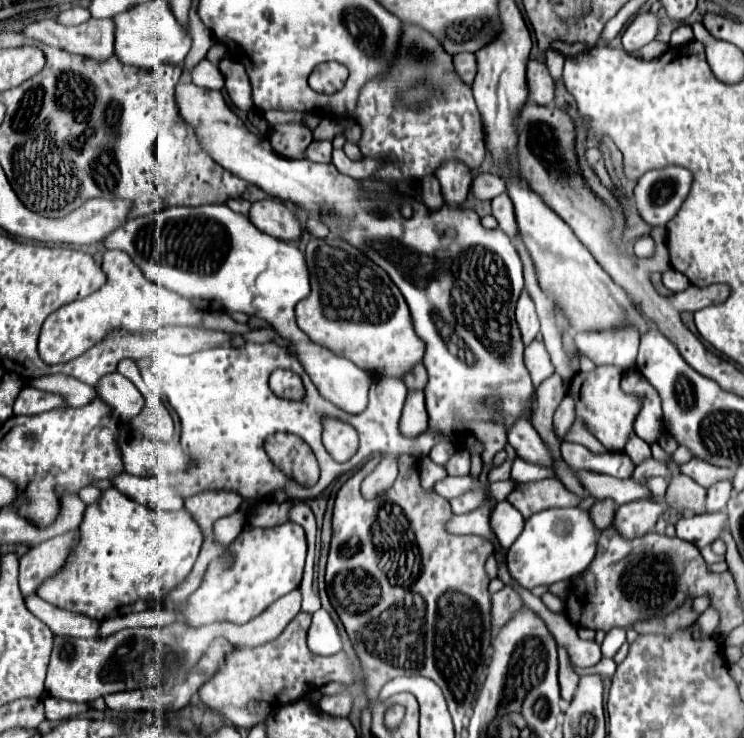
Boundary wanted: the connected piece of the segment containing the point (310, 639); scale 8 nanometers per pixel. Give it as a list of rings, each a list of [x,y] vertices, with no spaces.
[[[319,609],[313,615],[313,623],[307,633],[307,645],[315,655],[335,655],[341,651],[337,627],[325,609]]]

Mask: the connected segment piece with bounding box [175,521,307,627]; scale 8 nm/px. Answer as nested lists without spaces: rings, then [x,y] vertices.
[[[291,521],[271,529],[241,531],[239,537],[231,543],[231,553],[235,555],[235,565],[229,573],[225,573],[225,585],[221,583],[221,593],[217,585],[217,595],[191,595],[187,603],[175,609],[187,625],[201,627],[215,621],[243,625],[263,613],[273,601],[297,589],[307,553],[305,531],[301,525]]]

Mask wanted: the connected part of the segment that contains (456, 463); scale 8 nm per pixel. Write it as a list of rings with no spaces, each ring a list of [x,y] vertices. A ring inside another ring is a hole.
[[[459,449],[459,453],[447,461],[445,469],[449,475],[469,475],[469,453],[465,449]]]

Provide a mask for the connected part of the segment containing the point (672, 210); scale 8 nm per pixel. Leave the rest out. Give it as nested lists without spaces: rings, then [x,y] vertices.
[[[655,169],[647,171],[635,185],[635,207],[651,227],[663,227],[683,205],[691,189],[691,171]]]

